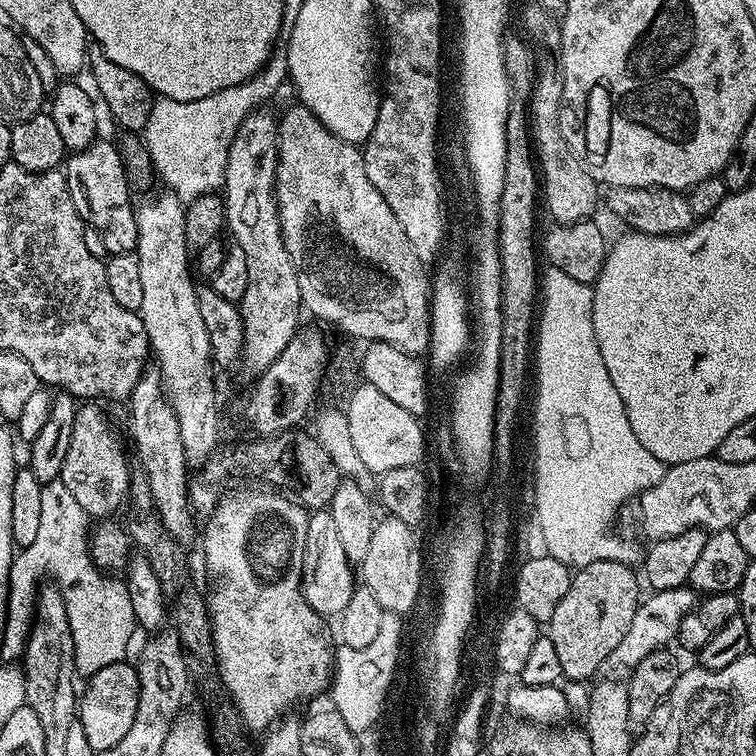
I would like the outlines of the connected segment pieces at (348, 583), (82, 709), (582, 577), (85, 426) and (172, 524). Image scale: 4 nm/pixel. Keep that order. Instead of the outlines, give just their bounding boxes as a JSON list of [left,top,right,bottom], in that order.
[[300,510,354,618],[78,662,138,753],[546,560,642,681],[60,402,132,518],[126,367,194,541]]

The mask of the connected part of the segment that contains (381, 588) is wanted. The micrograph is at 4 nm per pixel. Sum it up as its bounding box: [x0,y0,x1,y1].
[358,515,422,614]

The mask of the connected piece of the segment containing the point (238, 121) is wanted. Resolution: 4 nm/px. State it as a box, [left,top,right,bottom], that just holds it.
[142,46,288,202]

